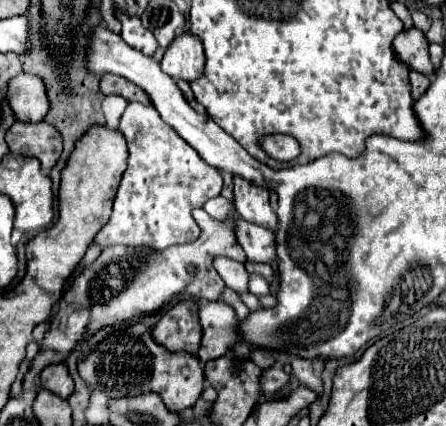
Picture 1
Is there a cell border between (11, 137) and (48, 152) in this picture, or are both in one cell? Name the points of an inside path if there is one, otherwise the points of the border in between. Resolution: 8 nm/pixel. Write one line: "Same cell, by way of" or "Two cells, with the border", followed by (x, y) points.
Same cell, by way of (44, 144)

